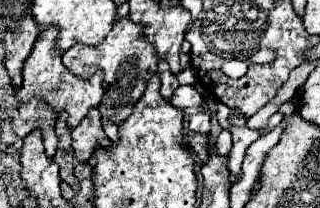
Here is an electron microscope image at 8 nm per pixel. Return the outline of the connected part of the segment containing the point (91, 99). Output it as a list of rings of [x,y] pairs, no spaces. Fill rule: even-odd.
[[[48,27],[46,31],[40,33],[38,41],[34,43],[34,49],[30,53],[30,57],[24,63],[24,81],[22,87],[16,89],[18,99],[26,101],[30,97],[44,97],[52,109],[56,111],[68,111],[68,125],[76,127],[88,113],[90,107],[98,105],[102,95],[104,95],[104,87],[102,87],[102,73],[96,71],[92,75],[92,79],[78,79],[78,75],[74,75],[72,71],[66,71],[66,67],[62,65],[62,59],[58,55],[58,51],[54,51],[54,39],[58,39],[58,31],[54,31],[54,27]]]

